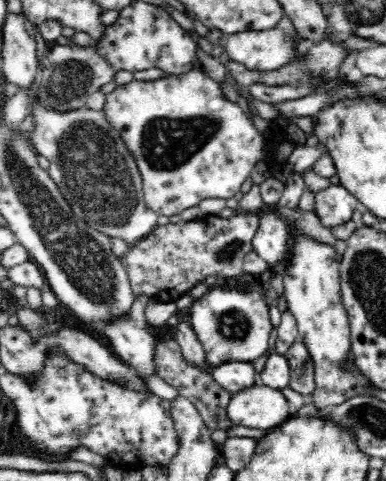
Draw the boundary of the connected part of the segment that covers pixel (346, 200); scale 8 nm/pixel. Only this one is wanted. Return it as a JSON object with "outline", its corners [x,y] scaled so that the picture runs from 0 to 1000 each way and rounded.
{"outline":[[[858,383],[813,410],[813,443],[850,474],[909,457],[927,430],[938,430],[933,418],[883,383]]]}

